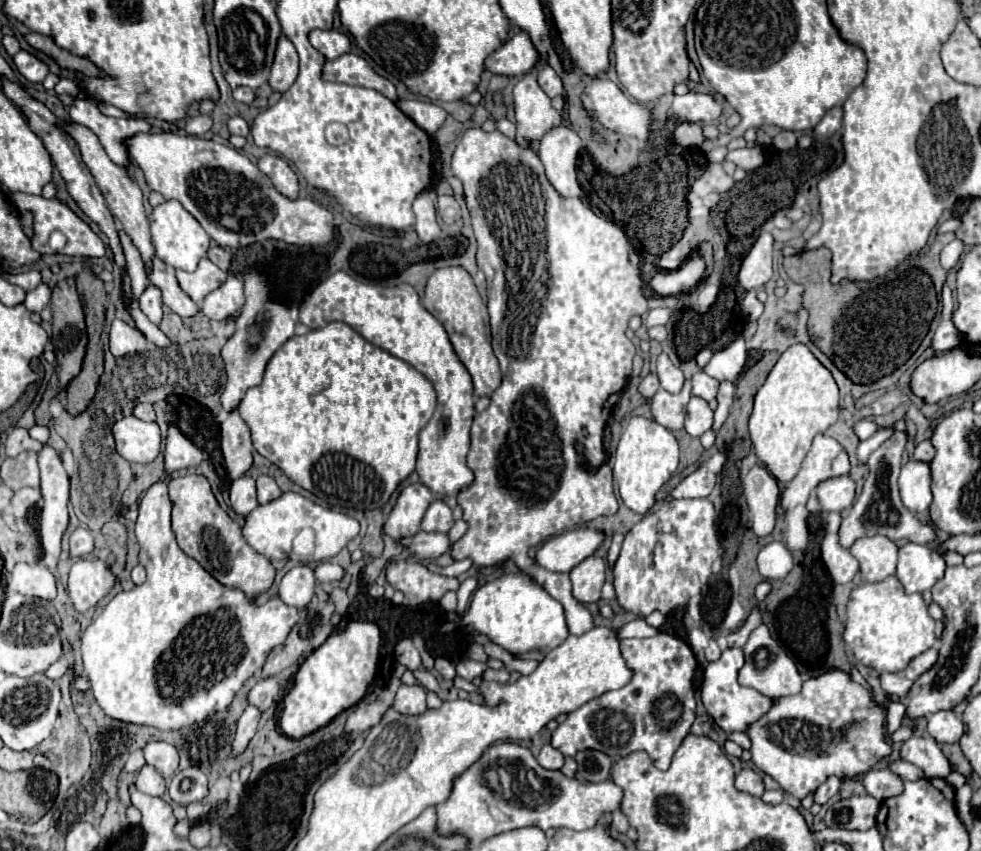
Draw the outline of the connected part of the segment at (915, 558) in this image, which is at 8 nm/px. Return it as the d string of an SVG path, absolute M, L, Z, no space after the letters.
M914 542L900 548L896 576L908 594L930 590L944 576L944 570L944 558L934 548Z

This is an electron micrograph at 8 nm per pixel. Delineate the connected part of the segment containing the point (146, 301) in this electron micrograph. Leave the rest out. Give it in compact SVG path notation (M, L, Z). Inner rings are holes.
M148 286L140 296L140 310L148 316L150 322L160 324L162 320L162 296L156 286Z

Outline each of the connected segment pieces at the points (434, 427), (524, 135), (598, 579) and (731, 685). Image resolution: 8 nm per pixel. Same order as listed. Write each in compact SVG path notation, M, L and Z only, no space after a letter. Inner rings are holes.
M340 270L318 284L298 312L298 320L308 328L322 328L330 318L340 318L368 342L412 364L432 382L438 394L438 406L430 422L418 434L416 472L420 482L438 494L452 496L466 488L474 478L472 470L466 466L470 424L474 418L472 380L464 364L458 360L444 326L420 304L416 290L410 284L372 286Z
M536 70L522 76L514 86L514 110L516 110L516 144L530 148L550 128L562 124L562 114L554 110L550 98L540 90L536 82Z
M588 556L578 566L572 568L572 594L582 604L598 604L600 602L600 588L604 584L606 562L600 556Z
M726 648L722 650L722 656L716 662L710 662L704 670L704 680L702 680L702 704L706 708L706 712L714 718L714 722L726 732L746 732L746 728L750 724L754 724L754 720L760 720L774 704L774 700L770 700L768 696L762 696L758 690L754 688L744 688L736 682L738 678L738 670L742 668L745 658L740 648Z

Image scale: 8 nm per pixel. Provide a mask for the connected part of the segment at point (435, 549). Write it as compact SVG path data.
M424 530L414 534L412 538L402 538L400 544L408 546L414 552L414 556L420 558L420 560L438 558L438 556L450 552L450 548L452 548L448 534L430 534L430 532L424 532Z

